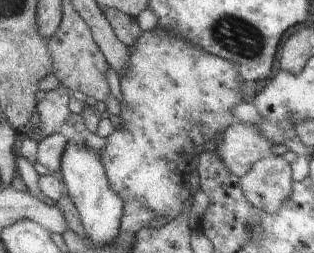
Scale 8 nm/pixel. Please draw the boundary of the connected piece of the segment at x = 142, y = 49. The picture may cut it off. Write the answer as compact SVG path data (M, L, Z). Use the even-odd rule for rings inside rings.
M158 27L142 32L140 38L128 47L128 66L119 76L120 126L106 138L106 146L100 149L108 179L120 199L138 198L161 218L174 219L184 210L185 205L188 207L192 194L198 189L188 182L190 172L194 172L190 166L194 150L204 142L214 141L216 134L221 134L234 124L231 109L242 103L240 86L243 83L232 62L212 56L184 42L182 38L168 36Z

